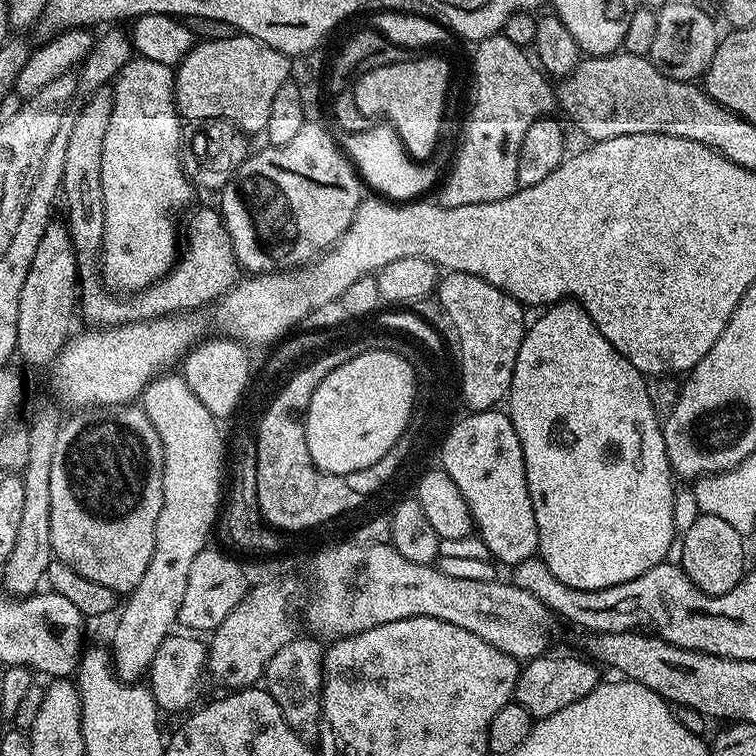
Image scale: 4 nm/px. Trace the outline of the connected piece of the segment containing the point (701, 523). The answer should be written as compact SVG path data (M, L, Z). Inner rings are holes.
M713 514L699 515L690 530L682 535L683 551L680 569L702 590L711 596L721 596L744 577L746 565L744 565L745 537L740 536L725 519L716 518Z

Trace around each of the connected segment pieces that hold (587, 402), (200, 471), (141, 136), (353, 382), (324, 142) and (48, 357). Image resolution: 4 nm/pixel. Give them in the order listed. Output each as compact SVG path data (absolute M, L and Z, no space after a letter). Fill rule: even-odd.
M562 300L558 304L545 307L541 312L544 313L533 324L531 321L527 325L522 338L518 358L514 362L514 378L506 397L506 411L518 434L518 442L522 442L526 486L530 490L534 522L538 526L539 559L543 560L550 574L554 574L558 582L566 582L566 586L578 590L602 590L618 586L622 582L630 582L630 578L638 578L638 574L646 574L646 570L665 563L671 540L677 536L674 526L674 500L677 489L672 486L674 473L666 458L662 420L659 415L656 417L656 408L652 405L651 394L648 393L649 381L644 373L639 372L622 354L618 354L615 346L606 342L598 326L594 326L590 314L586 314L584 307L576 301Z
M165 374L150 381L142 393L142 407L160 439L164 451L164 473L162 510L158 510L158 524L154 526L154 555L150 558L150 566L146 566L146 574L142 574L142 582L138 582L136 589L127 597L128 605L119 609L115 617L117 620L116 629L112 632L112 644L110 643L112 667L116 670L116 677L129 682L140 682L147 677L154 654L158 654L158 646L162 646L165 638L177 627L178 610L186 595L190 566L196 555L209 543L208 535L214 532L218 524L218 513L222 508L220 471L223 468L225 471L226 468L224 444L220 441L220 428L216 425L219 424L217 417L212 416L210 410L206 410L206 406L198 402L198 398L194 398L194 390L186 386L183 375Z
M133 58L126 66L122 66L111 85L114 110L110 110L110 126L106 126L106 139L102 141L104 229L98 257L98 275L113 294L141 292L143 288L167 276L178 259L176 220L172 215L180 211L183 213L193 203L194 186L180 165L182 127L181 113L176 103L178 77L172 72L175 71L171 64Z
M374 349L350 358L336 370L330 370L330 374L322 378L318 390L314 390L314 398L310 398L310 406L304 414L304 433L310 458L321 470L335 476L348 477L351 472L366 470L366 466L382 459L386 450L390 450L399 436L409 429L412 411L417 406L416 398L416 374L406 358L384 349Z
M307 123L302 126L302 130L298 130L298 134L294 134L294 138L290 138L290 142L286 142L286 146L264 146L261 152L253 151L247 160L242 162L242 166L238 166L238 170L230 178L230 182L226 187L219 189L220 204L218 203L218 211L224 217L224 225L230 234L230 242L234 246L234 254L236 261L240 263L241 269L248 274L259 274L261 272L287 273L289 270L295 270L305 264L311 264L317 256L328 251L329 248L335 246L342 238L342 234L350 226L350 222L356 216L356 211L362 199L362 181L347 155L342 151L341 145L332 141L333 133L327 127L321 124Z
M53 219L46 226L34 262L22 285L22 298L18 298L18 342L16 350L19 359L36 368L47 369L56 361L56 356L69 339L68 327L72 324L72 312L78 308L78 265L76 251L63 219Z

